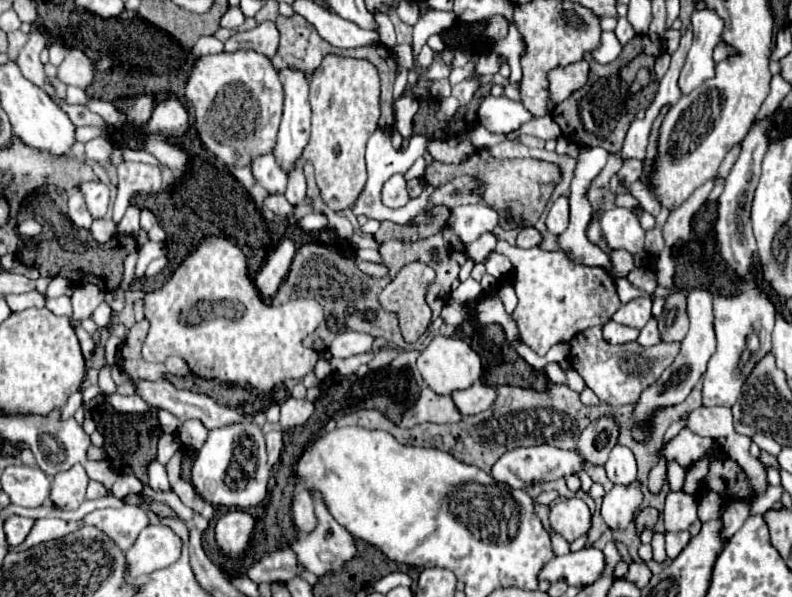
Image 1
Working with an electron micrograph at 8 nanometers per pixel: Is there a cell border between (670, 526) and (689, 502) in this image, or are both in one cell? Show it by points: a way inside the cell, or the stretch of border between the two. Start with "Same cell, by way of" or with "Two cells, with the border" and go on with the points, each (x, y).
Same cell, by way of (677, 520)

